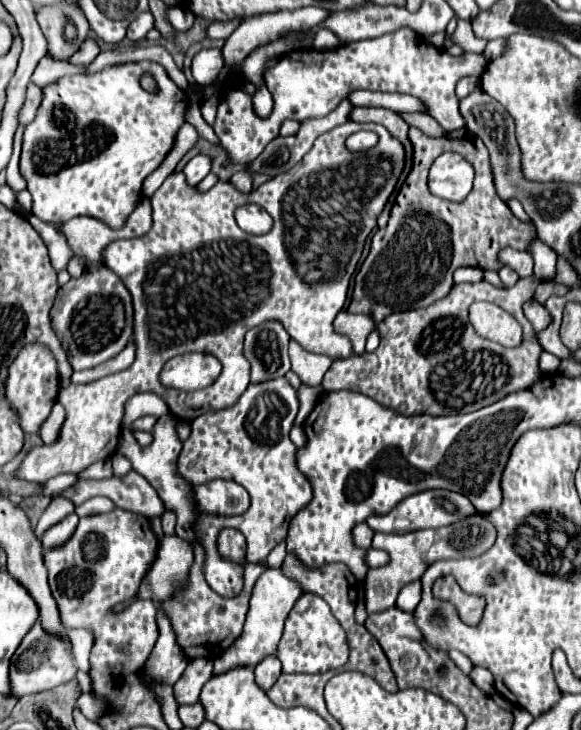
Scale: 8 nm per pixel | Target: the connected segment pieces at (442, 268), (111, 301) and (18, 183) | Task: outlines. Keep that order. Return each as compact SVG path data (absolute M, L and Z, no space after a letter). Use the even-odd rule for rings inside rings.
M409 128L409 140L413 146L413 168L395 198L387 228L377 230L375 236L371 238L371 250L369 250L369 256L365 258L365 262L361 264L361 270L355 276L355 290L353 290L353 298L349 304L349 312L369 314L375 318L375 322L381 322L385 316L399 312L399 310L425 308L425 306L433 304L435 300L447 296L449 288L453 284L453 270L459 266L473 266L473 268L481 268L481 270L499 270L501 264L497 264L497 254L501 248L511 246L515 250L527 250L529 240L533 240L533 236L535 236L535 226L525 224L519 218L515 218L513 212L509 210L509 206L497 196L497 192L493 188L489 154L487 154L485 144L481 144L481 140L477 136L473 136L469 130L463 130L463 132L443 134L441 138L427 138L417 128ZM447 150L461 154L475 171L473 190L469 192L469 196L465 200L457 202L459 208L451 206L449 200L433 196L427 186L427 174L429 174L433 160Z
M101 266L85 270L81 278L71 278L67 270L59 272L59 294L51 312L53 328L69 354L73 370L87 370L119 354L133 336L133 302L131 294L111 268Z
M23 126L17 130L15 134L15 148L13 148L13 156L11 156L11 162L7 166L7 184L17 192L17 190L23 190L27 188L27 182L25 178L21 176L19 172L19 154L21 154L21 136L23 136Z

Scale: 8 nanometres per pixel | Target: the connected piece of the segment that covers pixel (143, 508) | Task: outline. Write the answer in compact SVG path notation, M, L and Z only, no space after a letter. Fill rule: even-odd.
M129 472L121 478L107 478L107 480L79 480L71 488L55 494L65 496L75 502L75 506L83 504L85 500L93 496L107 496L111 498L119 508L143 514L147 518L161 516L165 512L165 506L157 494L157 490L149 484L147 478L143 478L137 472Z

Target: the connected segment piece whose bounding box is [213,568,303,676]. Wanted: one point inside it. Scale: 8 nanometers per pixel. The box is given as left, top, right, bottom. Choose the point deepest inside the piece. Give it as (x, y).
(273, 595)

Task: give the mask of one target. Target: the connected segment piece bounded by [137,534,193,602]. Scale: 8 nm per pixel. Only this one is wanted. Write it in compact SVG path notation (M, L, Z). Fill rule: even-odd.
M163 536L157 560L141 582L137 592L139 600L163 600L175 592L173 582L183 580L193 562L193 552L189 544L183 544L179 536Z

